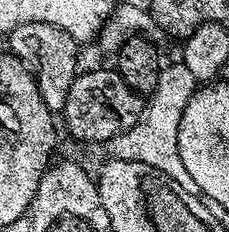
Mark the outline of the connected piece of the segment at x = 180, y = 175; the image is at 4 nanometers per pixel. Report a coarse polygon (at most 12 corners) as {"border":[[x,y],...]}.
{"border":[[161,67],[140,121],[111,155],[162,170],[196,192],[178,154],[178,122],[198,82]]}

